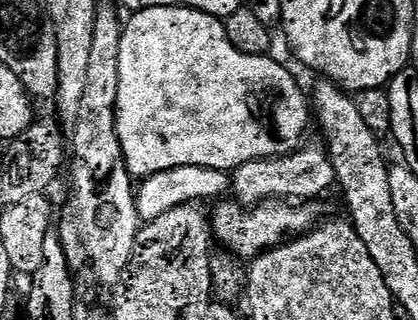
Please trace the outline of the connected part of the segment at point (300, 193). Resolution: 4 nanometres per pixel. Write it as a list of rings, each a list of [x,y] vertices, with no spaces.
[[[303,146],[290,155],[281,155],[275,159],[257,159],[248,161],[237,168],[232,175],[232,191],[237,202],[243,205],[257,205],[268,199],[287,201],[314,201],[331,186],[335,186],[334,166],[330,163],[329,154],[318,147]]]

